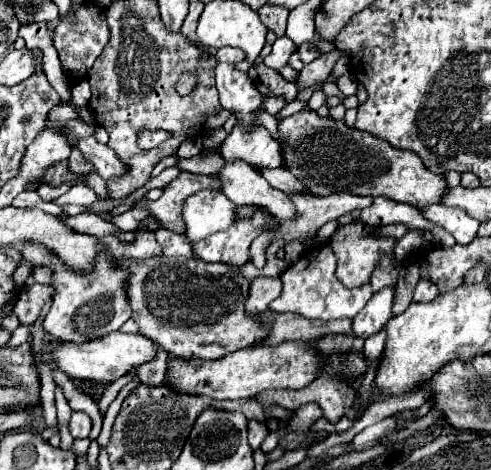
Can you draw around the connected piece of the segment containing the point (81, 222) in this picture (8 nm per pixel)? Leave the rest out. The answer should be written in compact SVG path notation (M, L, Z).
M77 214L77 216L61 216L59 218L63 224L67 224L69 228L77 230L77 232L85 232L85 234L91 234L91 236L103 236L103 234L119 234L121 240L125 242L131 242L133 240L133 234L131 232L119 232L117 226L113 226L111 222L103 220L101 216L97 214Z

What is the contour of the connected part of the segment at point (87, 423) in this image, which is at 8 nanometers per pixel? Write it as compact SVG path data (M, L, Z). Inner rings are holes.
M73 412L69 428L73 438L87 438L91 432L91 418L85 412Z

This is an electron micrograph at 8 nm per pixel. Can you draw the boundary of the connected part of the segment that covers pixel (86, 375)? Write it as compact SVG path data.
M111 332L107 336L87 340L83 344L69 344L69 342L55 342L51 346L49 358L53 366L63 370L69 378L81 378L81 380L97 380L97 382L113 382L127 374L133 366L139 366L147 360L151 360L157 352L157 346L141 336L141 334L123 334L123 332Z

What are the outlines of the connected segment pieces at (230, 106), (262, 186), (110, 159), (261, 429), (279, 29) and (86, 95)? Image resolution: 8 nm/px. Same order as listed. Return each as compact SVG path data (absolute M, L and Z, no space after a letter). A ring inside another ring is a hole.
M217 64L215 76L221 106L229 112L237 112L241 118L239 124L243 128L251 128L255 124L251 120L251 114L263 108L261 94L255 90L253 82L247 78L245 72L235 70L233 64Z
M225 160L221 172L217 172L215 178L221 182L225 196L239 206L259 204L267 208L277 220L295 216L295 208L285 192L265 182L261 172L245 160Z
M83 138L77 142L83 156L95 164L98 174L105 180L123 176L127 172L125 164L117 157L117 154L105 146L99 144L95 138Z
M249 420L247 428L249 428L249 444L251 444L251 448L259 448L261 442L265 440L265 436L267 436L267 426L263 422Z
M265 4L259 9L259 18L265 22L265 26L270 31L273 31L278 38L285 36L285 24L287 25L287 10L285 8ZM279 10L281 10L281 14L279 14ZM279 16L285 16L285 18L279 18Z
M81 80L81 82L77 82L77 84L71 88L71 96L73 96L73 102L75 102L75 100L81 100L81 102L89 100L89 98L91 98L89 82L87 82L87 80Z

